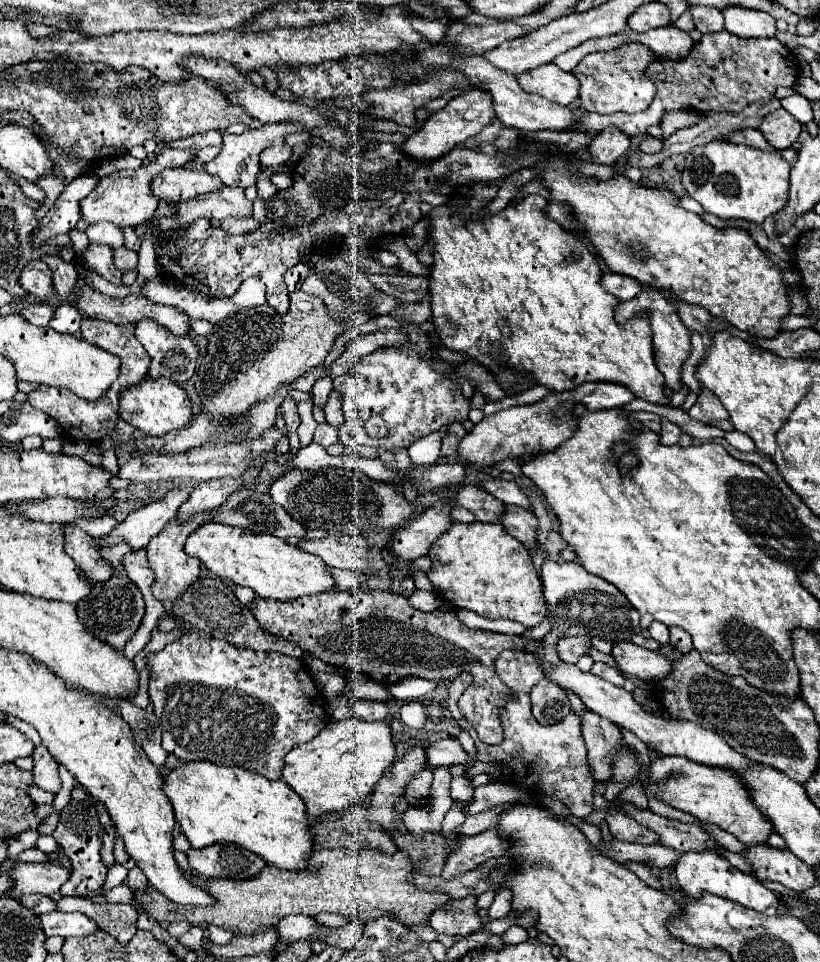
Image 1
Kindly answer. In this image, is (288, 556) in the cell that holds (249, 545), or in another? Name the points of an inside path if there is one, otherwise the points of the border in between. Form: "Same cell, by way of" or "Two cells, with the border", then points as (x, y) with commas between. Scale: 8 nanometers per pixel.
Same cell, by way of (266, 554)

